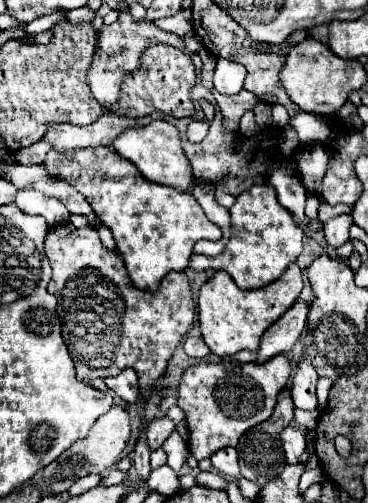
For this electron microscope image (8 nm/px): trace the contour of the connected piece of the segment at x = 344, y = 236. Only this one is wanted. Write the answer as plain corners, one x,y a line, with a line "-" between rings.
338,215
330,221
324,223
324,235
326,235
326,241
332,245
332,247
340,247
344,245
348,239
350,239
350,225
352,225
352,219
350,215

